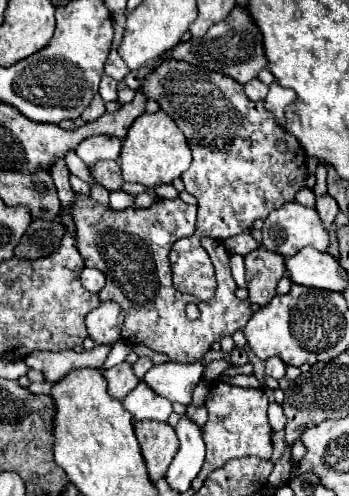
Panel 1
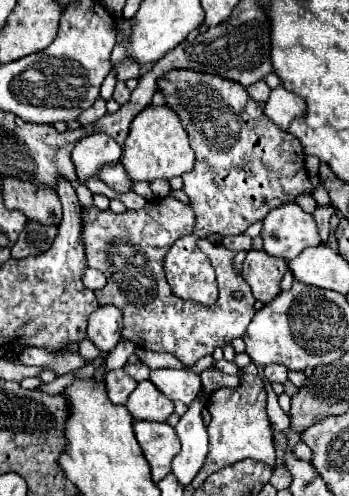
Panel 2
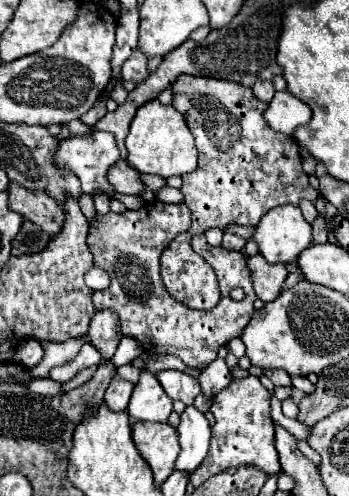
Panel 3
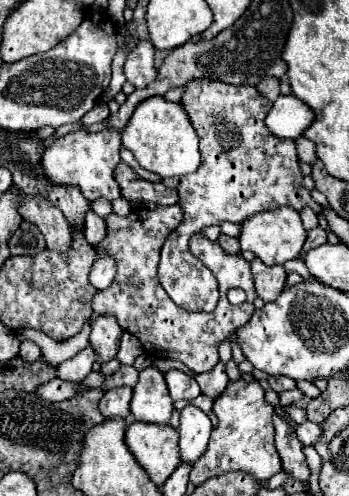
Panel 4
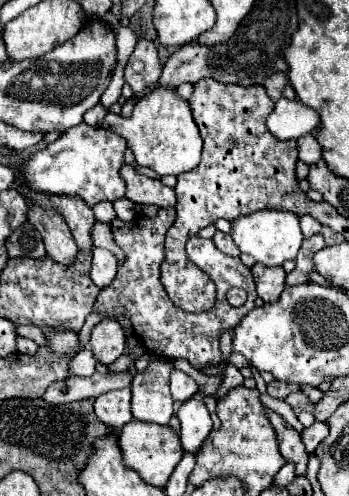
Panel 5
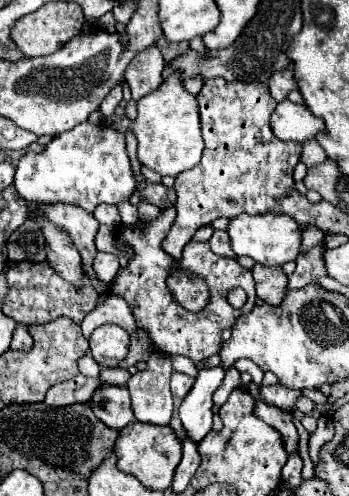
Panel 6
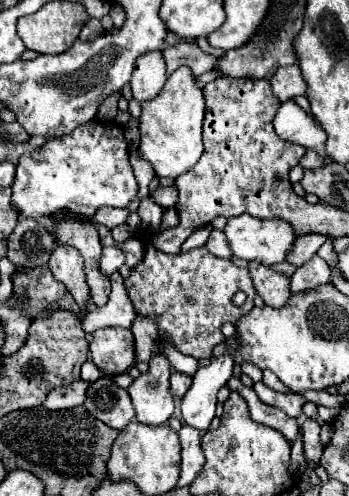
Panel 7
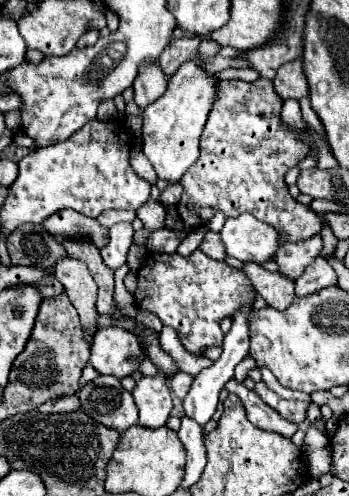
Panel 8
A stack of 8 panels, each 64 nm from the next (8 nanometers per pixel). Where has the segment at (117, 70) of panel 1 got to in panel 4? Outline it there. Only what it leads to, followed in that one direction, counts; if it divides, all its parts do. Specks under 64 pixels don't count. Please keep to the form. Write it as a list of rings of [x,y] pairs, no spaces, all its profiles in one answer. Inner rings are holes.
[[[142,40],[126,58],[124,64],[124,74],[130,84],[136,88],[148,86],[156,78],[156,68],[154,68],[154,48],[148,44],[148,40]]]

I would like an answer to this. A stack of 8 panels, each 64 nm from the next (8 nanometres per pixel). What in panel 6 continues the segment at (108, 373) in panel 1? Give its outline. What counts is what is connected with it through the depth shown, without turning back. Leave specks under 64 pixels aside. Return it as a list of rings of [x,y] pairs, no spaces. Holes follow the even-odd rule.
[[[126,386],[100,388],[100,392],[96,392],[90,402],[94,414],[114,430],[122,430],[126,424],[136,420],[130,408],[130,396]]]

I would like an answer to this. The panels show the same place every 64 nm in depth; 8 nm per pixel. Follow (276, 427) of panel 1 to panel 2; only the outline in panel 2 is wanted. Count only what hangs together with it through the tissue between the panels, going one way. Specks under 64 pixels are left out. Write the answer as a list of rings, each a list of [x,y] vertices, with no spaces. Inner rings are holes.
[[[270,381],[264,382],[264,387],[268,396],[268,416],[270,416],[270,422],[274,426],[274,430],[288,430],[288,415],[284,414],[284,411],[278,406],[278,396],[274,394],[274,390],[270,388]]]

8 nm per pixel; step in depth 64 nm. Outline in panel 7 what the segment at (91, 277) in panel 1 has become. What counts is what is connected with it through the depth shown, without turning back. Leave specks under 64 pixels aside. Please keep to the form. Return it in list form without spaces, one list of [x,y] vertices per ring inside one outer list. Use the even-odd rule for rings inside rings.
[[[104,248],[100,258],[100,272],[104,276],[112,276],[124,264],[124,252],[118,248]]]

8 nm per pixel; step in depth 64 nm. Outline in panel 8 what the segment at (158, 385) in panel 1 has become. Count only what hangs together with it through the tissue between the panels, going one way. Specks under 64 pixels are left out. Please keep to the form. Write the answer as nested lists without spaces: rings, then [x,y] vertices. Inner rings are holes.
[[[176,372],[172,378],[170,378],[170,388],[172,392],[178,396],[178,398],[184,398],[188,394],[188,388],[192,386],[192,376],[186,374],[186,372]]]

